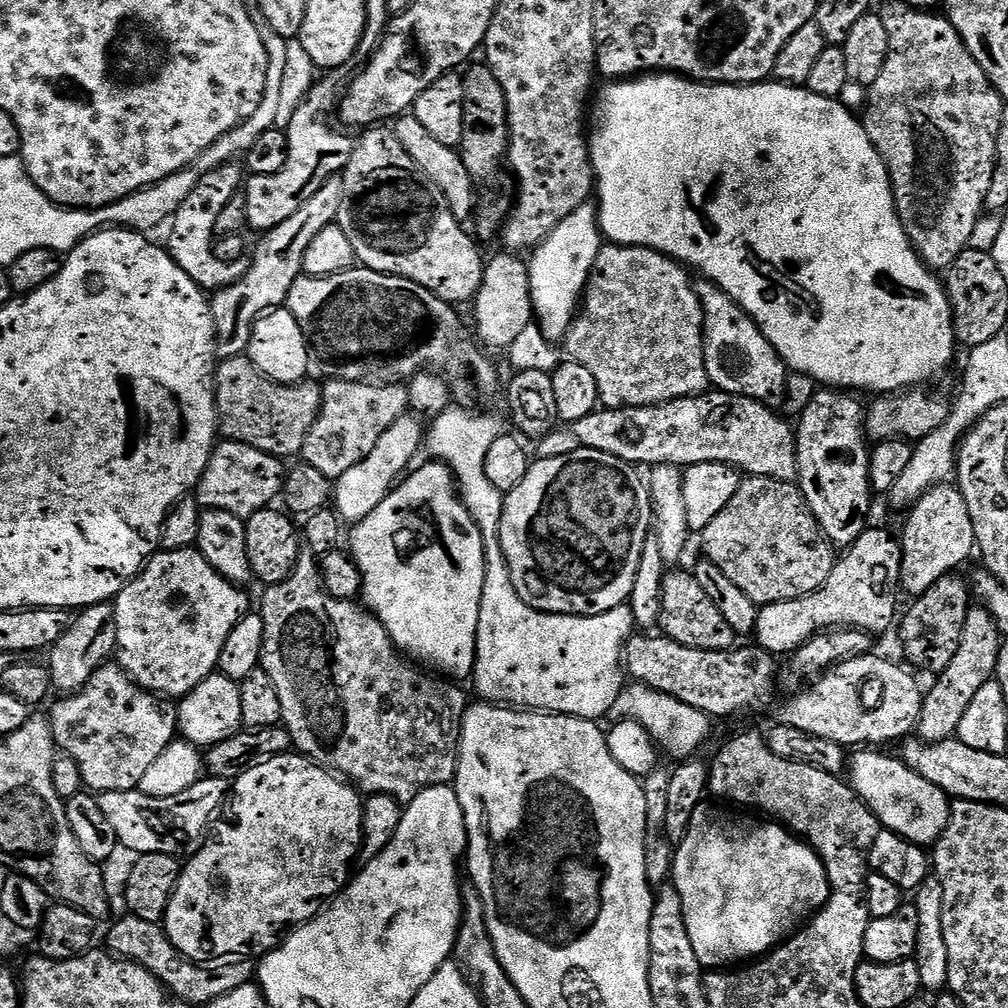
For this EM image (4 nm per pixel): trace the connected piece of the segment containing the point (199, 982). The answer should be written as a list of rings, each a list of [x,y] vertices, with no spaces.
[[[124,914],[124,917],[109,930],[108,944],[107,947],[115,955],[132,960],[150,970],[150,974],[157,976],[177,1000],[183,1000],[189,1005],[207,1006],[214,998],[230,994],[230,990],[238,990],[238,986],[253,983],[258,972],[257,961],[242,954],[226,954],[219,962],[209,964],[190,960],[169,942],[160,924],[146,922],[131,914]]]

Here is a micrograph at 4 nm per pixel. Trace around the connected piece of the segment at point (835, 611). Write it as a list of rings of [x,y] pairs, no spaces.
[[[870,526],[864,533],[852,543],[851,548],[847,549],[837,559],[836,564],[832,568],[832,573],[830,578],[824,587],[820,588],[817,592],[812,592],[809,596],[803,596],[802,598],[794,598],[793,600],[787,600],[786,602],[774,602],[773,604],[763,605],[756,613],[756,627],[754,629],[754,635],[756,635],[755,643],[759,647],[764,648],[766,651],[773,654],[781,654],[780,652],[788,652],[787,654],[794,654],[797,650],[801,648],[808,640],[811,640],[813,636],[819,636],[822,632],[827,632],[829,630],[835,630],[837,628],[858,628],[862,632],[869,634],[877,634],[876,632],[884,632],[888,627],[895,625],[898,620],[898,612],[896,616],[896,595],[901,595],[902,585],[900,582],[900,567],[902,566],[902,544],[899,539],[896,540],[888,532],[883,532],[882,529],[876,528],[876,526]]]

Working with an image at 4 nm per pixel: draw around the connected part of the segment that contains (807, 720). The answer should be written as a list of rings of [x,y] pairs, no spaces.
[[[876,655],[855,656],[835,664],[815,682],[809,683],[812,684],[809,688],[794,693],[785,702],[778,717],[779,723],[806,730],[806,734],[814,734],[814,738],[826,738],[826,742],[838,742],[845,746],[884,746],[880,744],[888,744],[891,740],[900,742],[911,737],[917,731],[925,693],[920,690],[919,682],[911,676],[913,673],[907,667],[899,668],[894,661],[883,660]]]

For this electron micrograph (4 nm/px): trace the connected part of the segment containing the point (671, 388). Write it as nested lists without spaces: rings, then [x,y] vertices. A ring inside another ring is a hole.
[[[605,243],[601,247],[598,258],[594,262],[592,272],[588,275],[588,287],[584,289],[582,307],[578,315],[572,321],[566,337],[568,352],[575,363],[586,366],[590,374],[594,374],[594,382],[598,382],[598,394],[600,404],[606,408],[641,408],[651,404],[666,404],[671,400],[680,400],[683,396],[698,396],[701,392],[707,392],[710,381],[706,374],[706,358],[704,357],[704,311],[700,305],[700,293],[688,281],[688,276],[677,261],[672,257],[656,252],[652,248],[639,248],[638,246],[622,246],[621,244]]]

